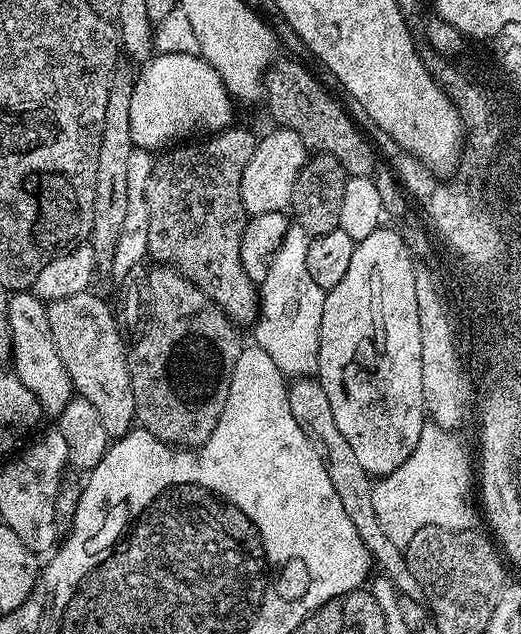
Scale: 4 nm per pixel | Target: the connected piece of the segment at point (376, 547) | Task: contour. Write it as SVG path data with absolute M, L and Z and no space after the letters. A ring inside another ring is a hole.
M314 378L295 379L288 387L288 406L292 406L292 416L296 418L296 422L300 422L300 430L304 430L304 434L313 442L314 448L320 454L328 470L328 479L339 495L340 503L348 513L352 526L356 526L356 534L360 534L360 542L364 542L377 571L388 577L392 586L396 586L396 590L401 595L413 600L422 600L420 585L416 583L412 570L408 570L404 549L396 546L384 534L383 527L376 518L375 507L372 506L374 488L372 478L364 470L364 466L360 466L352 446L348 446L347 440L344 439L344 434L340 434L340 429L336 426L336 418L332 414L332 405L328 402L328 394L324 394L324 386Z

